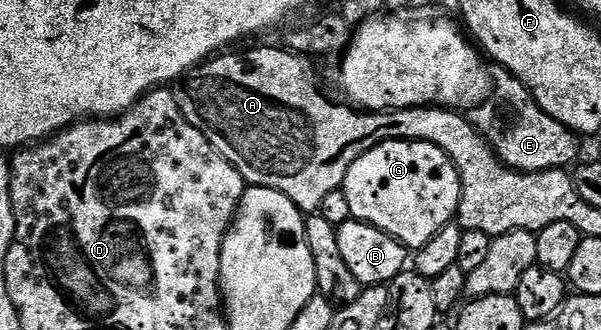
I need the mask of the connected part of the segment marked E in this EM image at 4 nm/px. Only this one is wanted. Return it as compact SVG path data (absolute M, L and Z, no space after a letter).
M495 67L493 69L492 92L493 95L495 92L500 99L506 100L507 106L510 107L510 116L514 121L505 128L502 124L493 124L492 121L478 116L473 117L472 123L485 136L486 141L489 142L505 167L519 174L529 174L566 170L579 163L578 155L582 152L581 142L583 143L579 133L556 122L556 118L544 114L536 98L532 98L529 90L512 76L507 68Z

